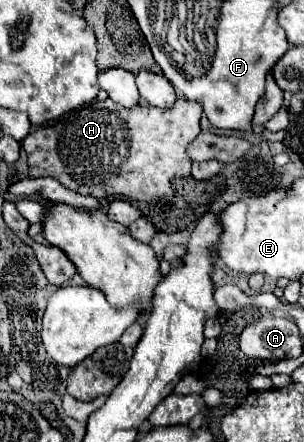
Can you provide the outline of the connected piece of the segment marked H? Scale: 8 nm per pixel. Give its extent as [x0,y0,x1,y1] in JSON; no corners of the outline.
[24,97,202,201]

